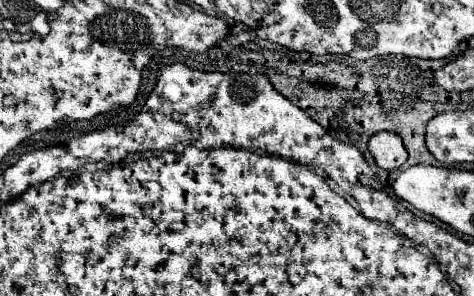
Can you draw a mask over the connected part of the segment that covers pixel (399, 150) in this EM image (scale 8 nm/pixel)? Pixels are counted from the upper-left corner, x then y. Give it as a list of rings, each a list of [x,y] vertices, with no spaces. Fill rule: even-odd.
[[[394,132],[374,134],[368,142],[368,150],[374,156],[376,164],[384,170],[396,170],[408,160],[408,152],[402,144],[402,138]]]

